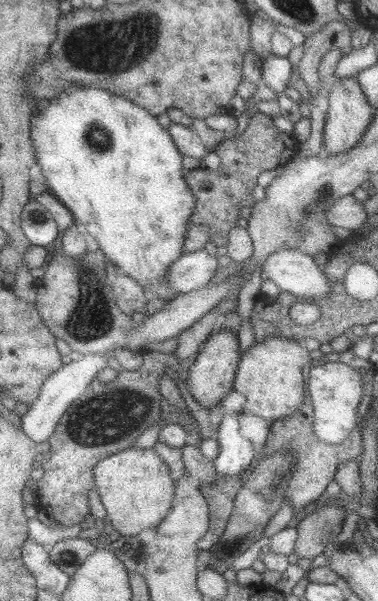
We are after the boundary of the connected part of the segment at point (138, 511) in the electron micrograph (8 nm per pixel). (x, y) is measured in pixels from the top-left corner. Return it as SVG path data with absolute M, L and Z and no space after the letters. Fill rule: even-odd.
M132 446L109 455L93 467L93 479L95 488L99 492L99 497L107 511L107 517L110 517L112 523L109 529L113 534L120 535L120 537L132 536L135 538L140 533L148 536L171 513L175 503L174 478L171 476L168 464L154 448Z

